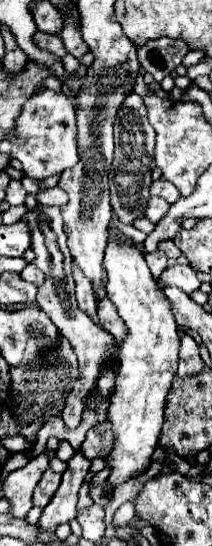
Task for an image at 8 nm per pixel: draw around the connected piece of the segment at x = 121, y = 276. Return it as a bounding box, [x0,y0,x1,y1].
[104,243,180,487]

